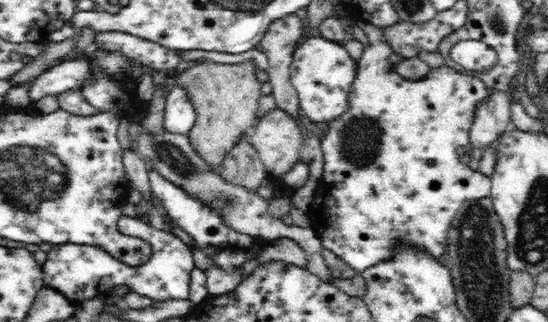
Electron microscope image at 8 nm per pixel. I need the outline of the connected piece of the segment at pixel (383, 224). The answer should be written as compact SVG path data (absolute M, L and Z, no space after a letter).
M357 20L357 26L367 33L370 45L365 47L361 58L357 61L357 74L352 82L351 97L348 100L346 112L333 122L317 124L323 132L322 135L317 136L321 151L323 151L323 172L307 213L311 220L312 229L316 231L317 238L321 239L322 248L333 251L342 261L349 264L351 269L355 269L360 274L370 266L375 266L378 262L389 259L394 250L394 244L399 239L409 246L415 247L417 251L425 251L439 260L448 245L449 226L452 225L453 217L456 216L461 204L465 201L477 201L490 196L492 188L490 177L481 171L473 171L469 167L469 162L472 160L473 146L470 141L470 132L475 113L477 107L490 95L491 89L480 78L474 77L472 74L461 74L454 68L445 65L431 69L429 74L425 74L417 80L403 78L393 71L391 63L387 61L387 57L392 53L392 47L385 42L381 27L363 20Z

